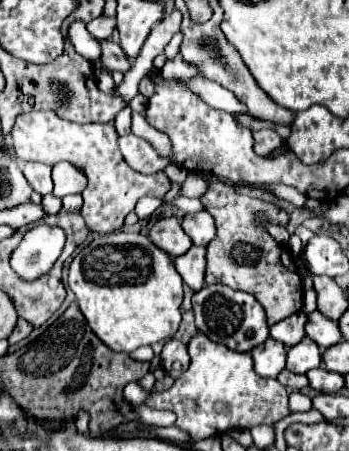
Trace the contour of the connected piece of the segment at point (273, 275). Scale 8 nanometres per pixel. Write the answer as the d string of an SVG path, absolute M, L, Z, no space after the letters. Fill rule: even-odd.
M211 184L201 198L205 210L211 212L217 226L215 240L207 246L207 284L225 284L235 290L253 294L267 312L269 326L299 312L303 308L303 280L291 258L281 258L281 246L257 224L257 218L265 214L269 224L287 224L289 216L275 204L267 204L257 198L237 194L225 184Z

